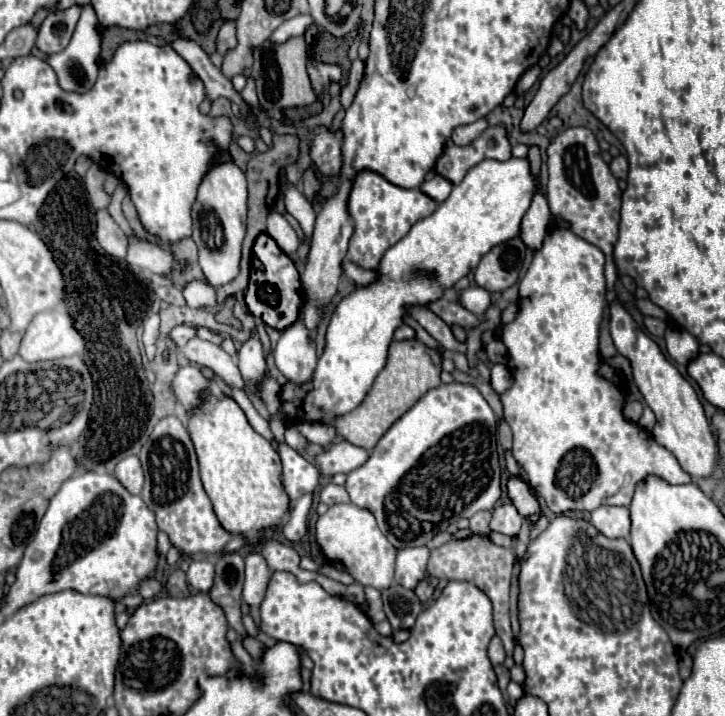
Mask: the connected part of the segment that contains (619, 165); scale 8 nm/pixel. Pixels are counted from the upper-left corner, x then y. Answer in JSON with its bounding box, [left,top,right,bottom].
[610,155,628,179]

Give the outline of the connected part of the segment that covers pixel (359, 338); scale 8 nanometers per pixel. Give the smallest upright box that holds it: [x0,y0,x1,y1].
[278,159,536,425]

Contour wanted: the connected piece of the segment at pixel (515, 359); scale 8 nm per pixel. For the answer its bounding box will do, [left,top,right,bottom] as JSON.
[498,229,692,515]

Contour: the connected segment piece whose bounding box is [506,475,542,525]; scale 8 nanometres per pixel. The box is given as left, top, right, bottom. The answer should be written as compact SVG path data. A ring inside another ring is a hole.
M512 475L508 479L506 487L508 487L508 499L516 507L516 511L522 515L522 519L526 519L530 525L536 525L536 521L540 519L540 513L542 513L538 495L530 489L530 485L524 479L520 479L516 475Z

